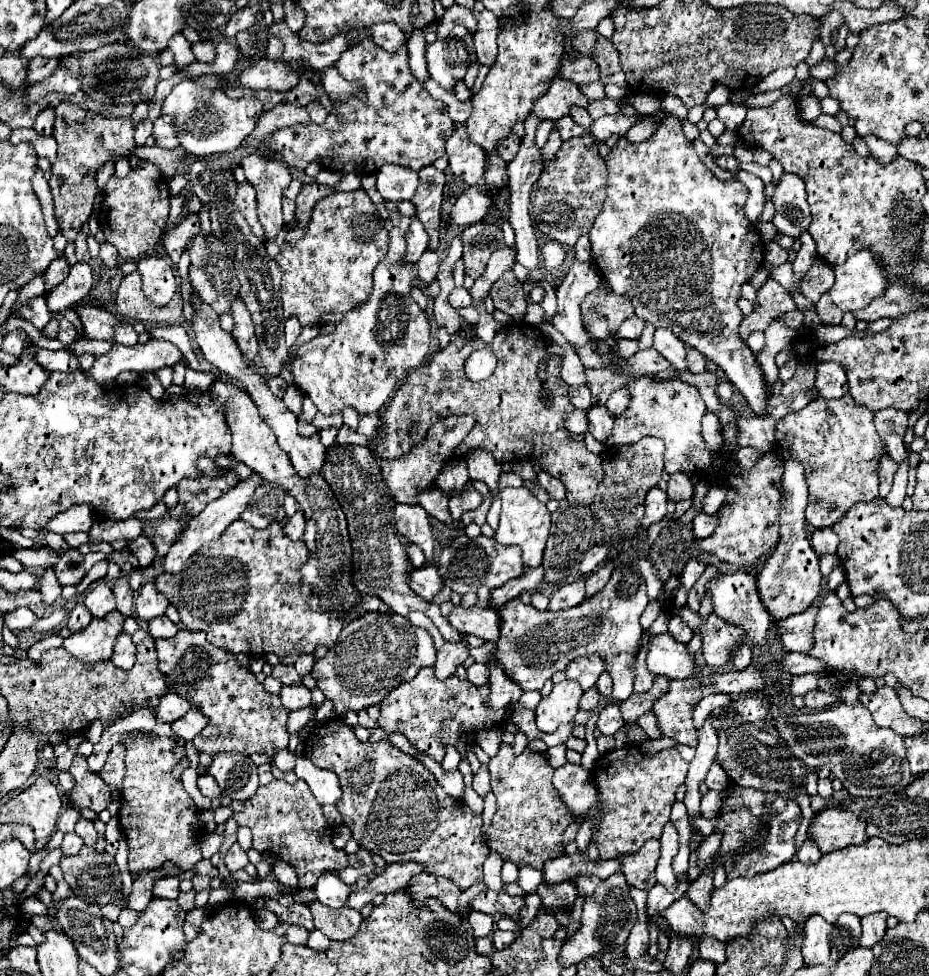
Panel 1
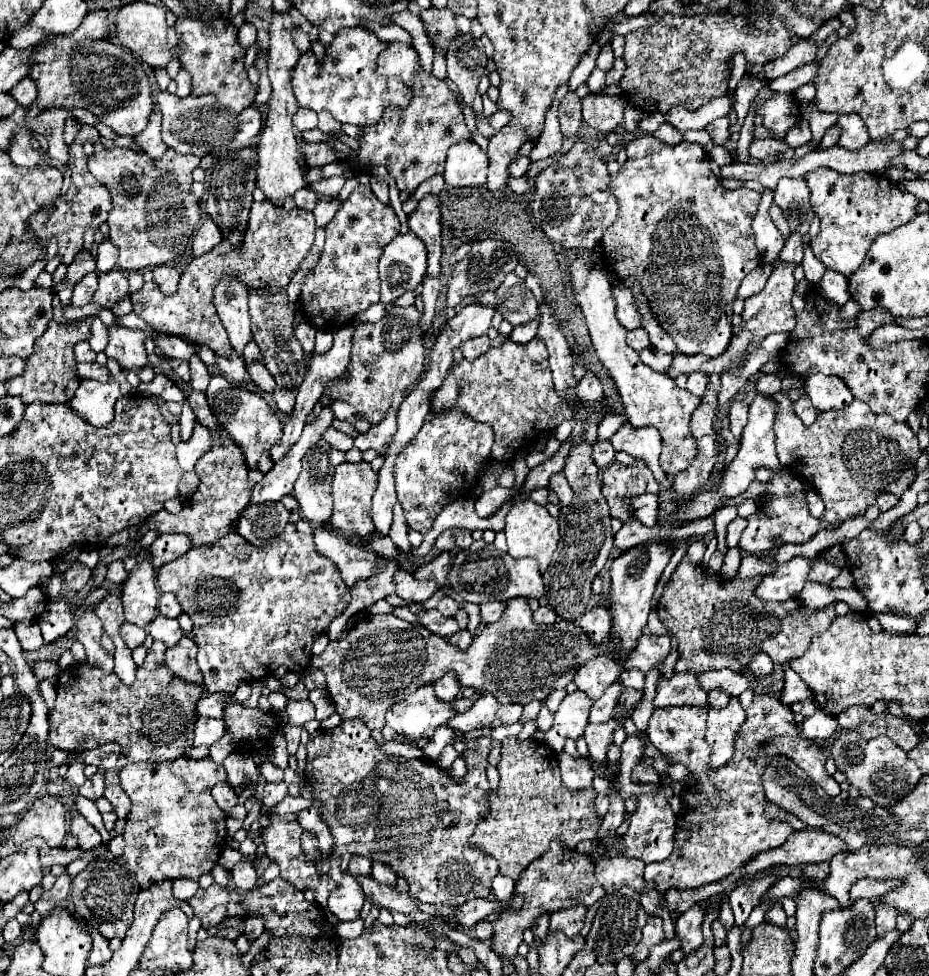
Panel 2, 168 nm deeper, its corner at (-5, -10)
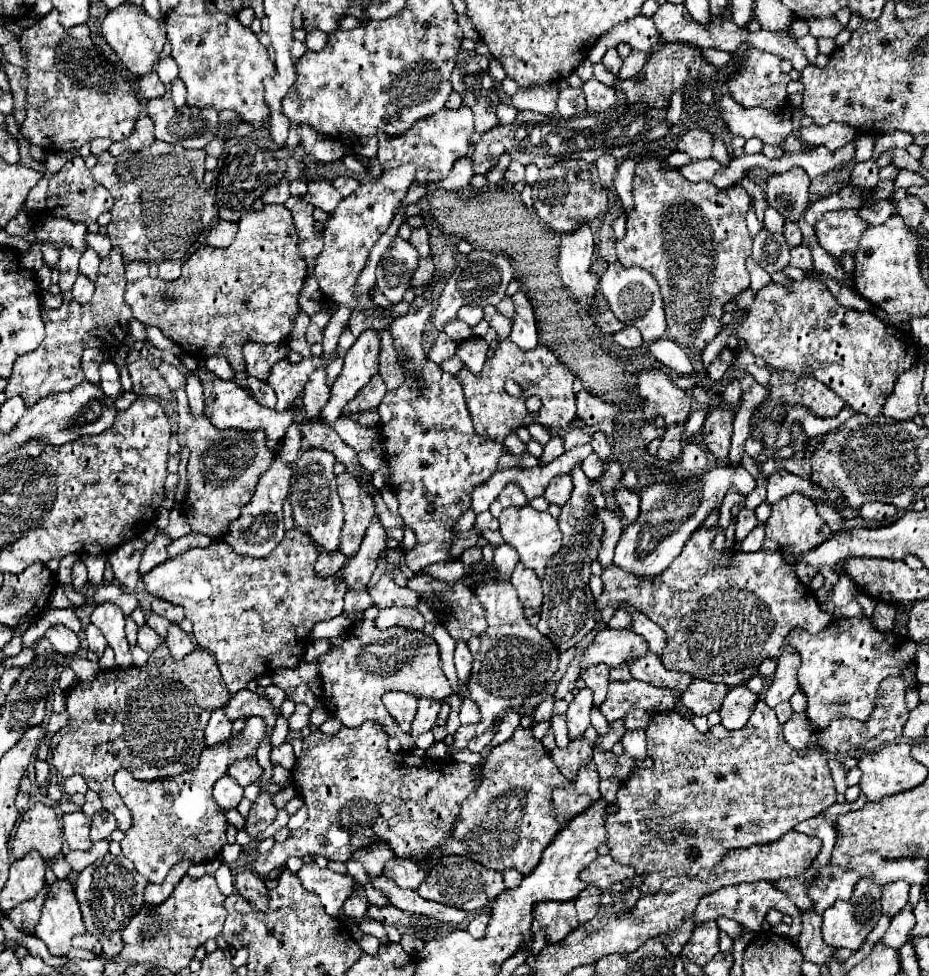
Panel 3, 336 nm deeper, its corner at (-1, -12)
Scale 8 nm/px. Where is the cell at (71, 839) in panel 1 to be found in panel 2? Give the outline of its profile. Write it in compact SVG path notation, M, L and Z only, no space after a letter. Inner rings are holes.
M64 873L64 875L60 875L60 877L56 879L56 883L54 883L54 887L52 887L50 891L44 891L42 899L34 903L34 909L36 909L38 913L42 913L42 915L48 913L48 911L52 911L52 909L58 907L62 901L66 901L68 891L70 891L70 877Z

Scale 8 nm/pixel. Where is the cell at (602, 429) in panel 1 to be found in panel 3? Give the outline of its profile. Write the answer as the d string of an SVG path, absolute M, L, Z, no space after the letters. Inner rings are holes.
M590 453L590 455L582 461L582 471L584 471L592 481L598 479L598 477L604 473L604 469L606 469L606 461L600 459L596 453Z

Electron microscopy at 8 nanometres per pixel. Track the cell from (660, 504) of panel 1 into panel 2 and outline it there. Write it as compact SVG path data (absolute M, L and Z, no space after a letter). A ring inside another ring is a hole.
M640 495L638 499L632 501L634 507L634 517L642 521L646 527L656 525L656 515L658 515L658 497L656 495Z

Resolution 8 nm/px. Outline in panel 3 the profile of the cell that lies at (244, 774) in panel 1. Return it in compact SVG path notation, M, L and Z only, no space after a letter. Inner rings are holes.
M242 759L242 761L234 761L228 767L228 775L234 777L238 781L238 785L246 787L246 785L254 783L262 775L262 767L258 765L256 759Z

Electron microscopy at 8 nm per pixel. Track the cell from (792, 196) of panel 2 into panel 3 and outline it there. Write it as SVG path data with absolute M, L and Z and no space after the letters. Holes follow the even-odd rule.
M802 167L772 175L766 181L766 201L786 221L798 223L808 207L808 185L810 177Z

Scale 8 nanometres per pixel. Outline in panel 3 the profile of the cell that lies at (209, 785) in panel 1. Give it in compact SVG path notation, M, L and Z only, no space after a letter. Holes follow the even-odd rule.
M224 775L214 785L214 799L220 805L220 809L234 809L242 799L242 791L244 789L230 775Z

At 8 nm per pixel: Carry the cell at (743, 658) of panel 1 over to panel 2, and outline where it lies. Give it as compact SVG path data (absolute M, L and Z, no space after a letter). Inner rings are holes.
M766 653L756 655L756 657L752 659L752 663L750 663L750 671L752 671L756 677L766 677L766 675L772 673L772 669L774 669L774 663L772 663L772 659L770 659Z

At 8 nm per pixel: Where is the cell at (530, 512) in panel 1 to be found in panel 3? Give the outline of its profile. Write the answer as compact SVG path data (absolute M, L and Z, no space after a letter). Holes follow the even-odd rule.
M524 505L524 507L508 507L508 509L504 509L500 513L498 521L500 521L500 533L502 533L504 541L518 551L520 563L524 567L534 569L538 577L544 577L548 561L552 559L552 555L556 555L560 551L560 545L562 545L562 533L560 533L558 525L556 525L556 519L548 511L540 513L534 507Z

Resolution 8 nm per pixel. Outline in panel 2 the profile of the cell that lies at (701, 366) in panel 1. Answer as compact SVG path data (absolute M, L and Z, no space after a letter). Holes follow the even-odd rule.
M692 373L692 375L688 377L686 389L688 389L692 395L700 397L700 395L704 393L704 389L706 389L706 383L708 383L708 377L706 377L706 375L702 375L702 373Z

